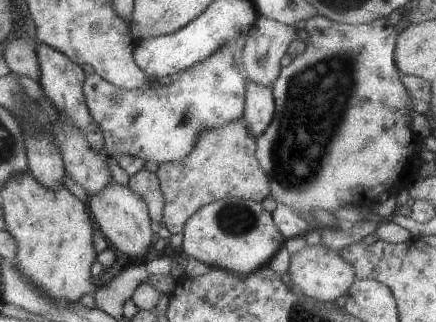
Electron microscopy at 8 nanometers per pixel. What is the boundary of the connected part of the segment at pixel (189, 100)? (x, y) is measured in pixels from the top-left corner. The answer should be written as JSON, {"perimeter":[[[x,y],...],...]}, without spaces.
{"perimeter":[[[224,42],[218,50],[208,54],[204,60],[192,64],[182,70],[182,74],[166,86],[157,88],[134,88],[125,90],[117,88],[106,82],[98,74],[90,74],[84,78],[82,94],[86,107],[94,122],[98,124],[102,136],[104,136],[103,152],[107,157],[121,155],[137,156],[143,161],[152,160],[158,165],[168,162],[176,162],[186,158],[190,150],[196,144],[196,138],[202,130],[214,130],[222,128],[232,120],[240,120],[244,110],[244,94],[246,78],[240,72],[233,61],[233,46],[230,42]]]}

